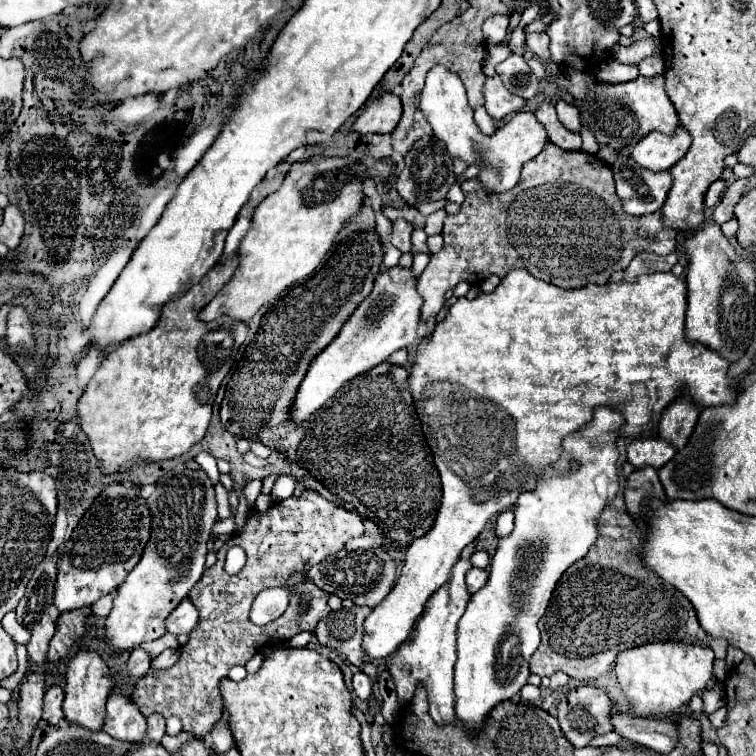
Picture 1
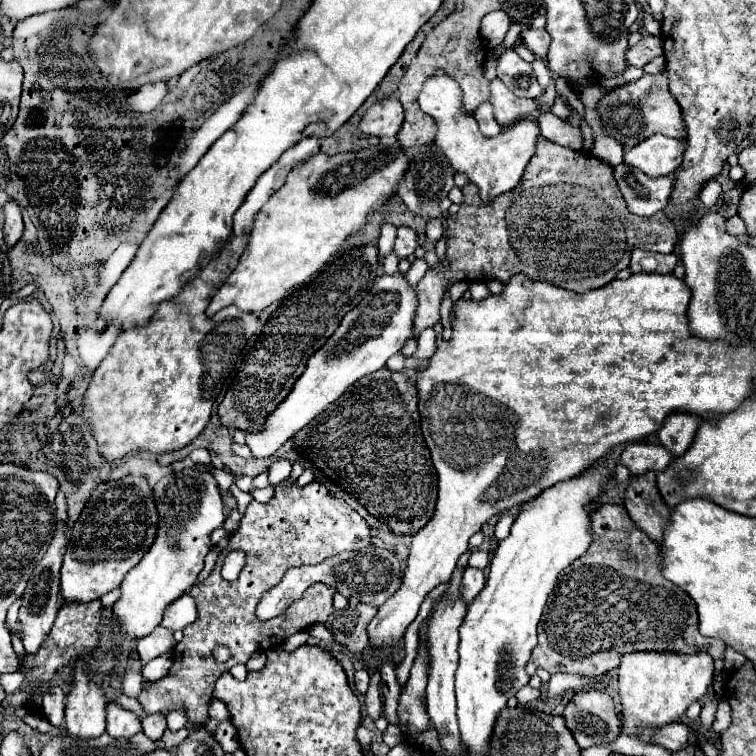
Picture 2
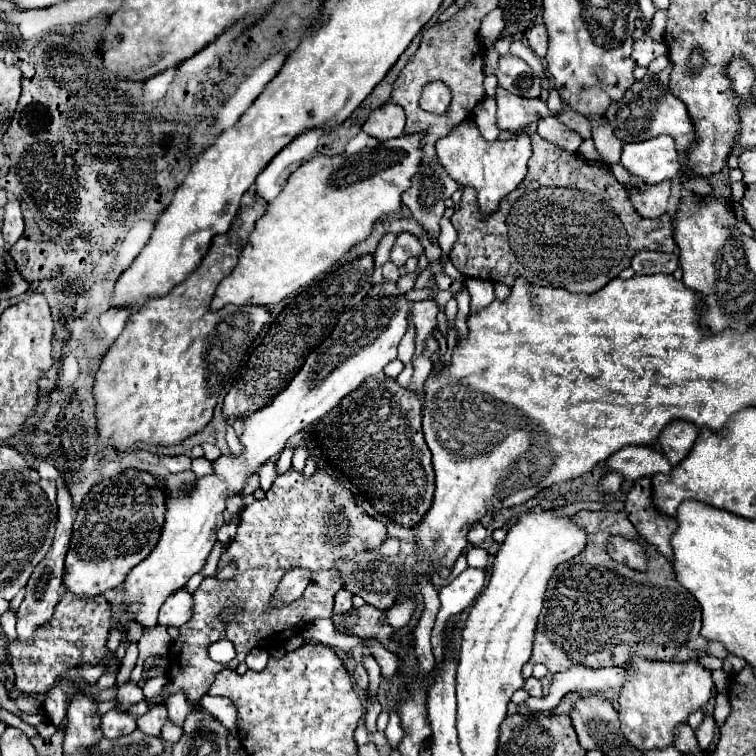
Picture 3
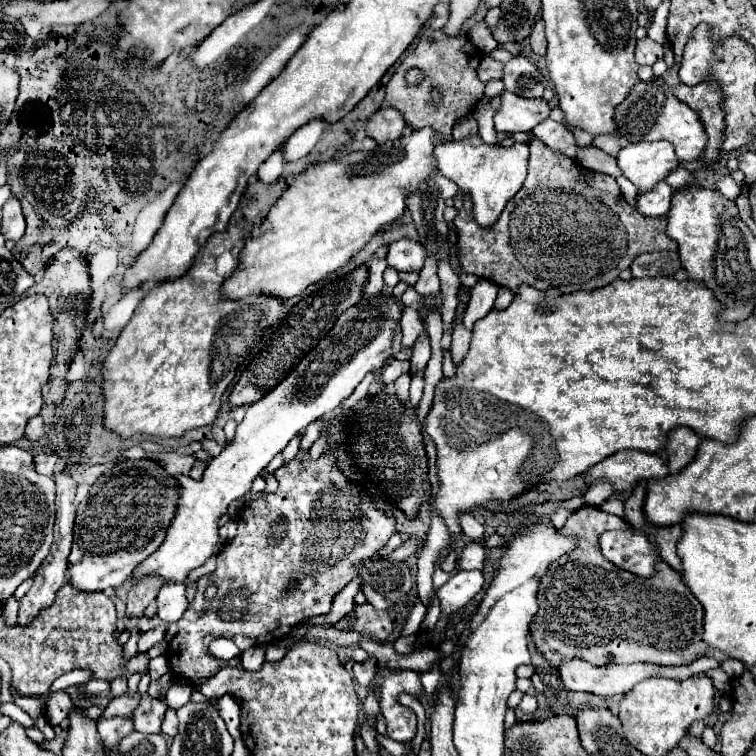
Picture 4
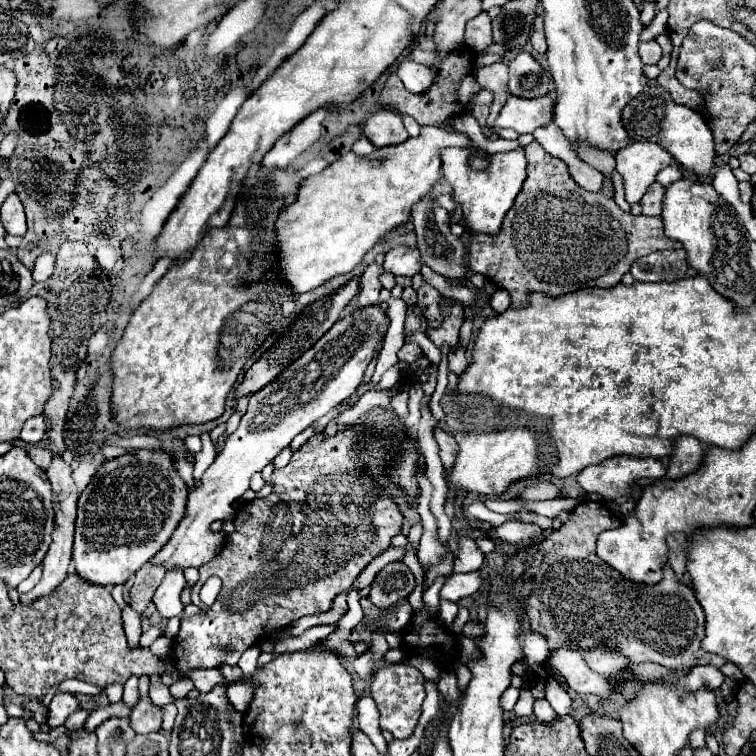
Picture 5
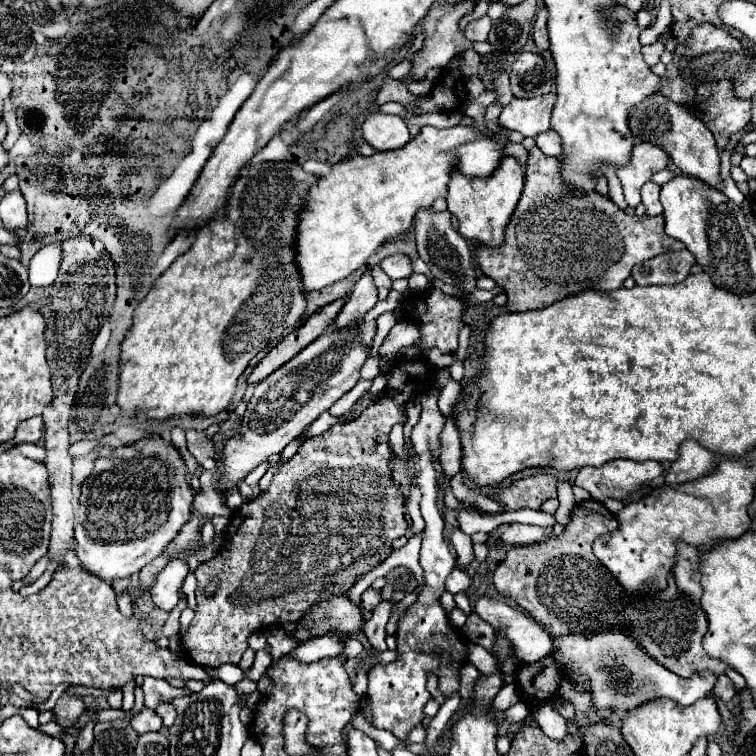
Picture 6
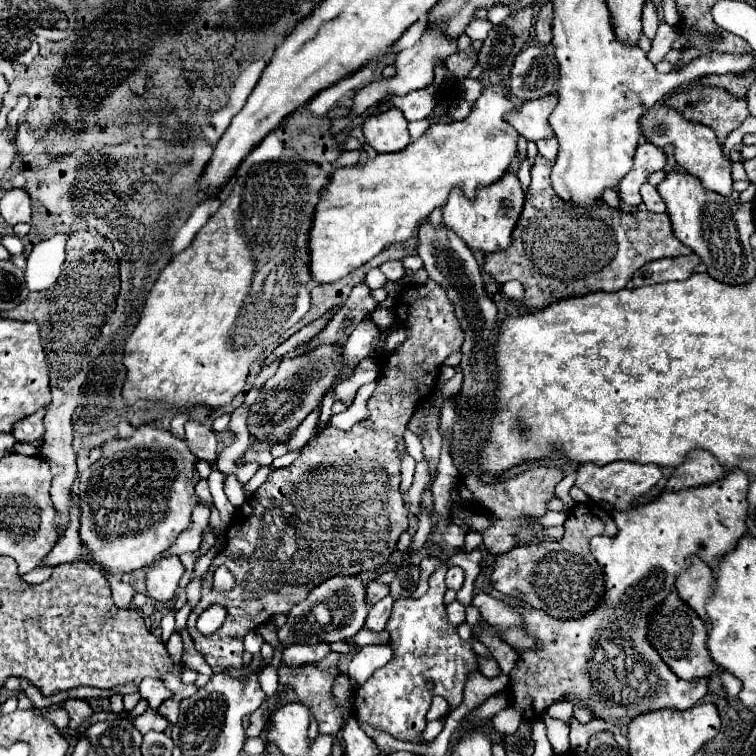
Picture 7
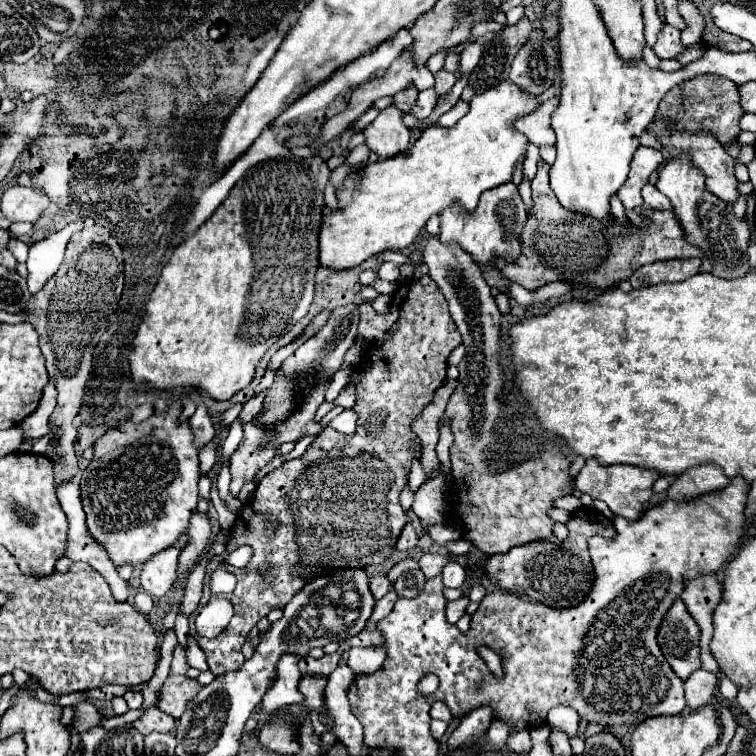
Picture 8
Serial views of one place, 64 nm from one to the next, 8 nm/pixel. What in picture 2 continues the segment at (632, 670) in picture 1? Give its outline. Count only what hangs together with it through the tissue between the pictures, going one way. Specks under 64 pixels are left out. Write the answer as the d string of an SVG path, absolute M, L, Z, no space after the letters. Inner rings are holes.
M634 652L624 654L618 668L618 688L622 700L622 734L644 744L652 744L656 728L678 722L688 706L704 700L714 680L714 664L708 652L690 656L668 652Z

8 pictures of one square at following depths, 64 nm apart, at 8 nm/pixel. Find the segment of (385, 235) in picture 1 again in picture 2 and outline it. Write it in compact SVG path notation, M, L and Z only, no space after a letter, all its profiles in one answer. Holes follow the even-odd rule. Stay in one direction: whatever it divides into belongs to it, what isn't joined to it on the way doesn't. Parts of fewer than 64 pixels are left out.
M382 224L382 232L380 232L380 240L378 240L378 252L380 252L380 262L392 252L394 246L394 238L396 238L396 228L390 224Z

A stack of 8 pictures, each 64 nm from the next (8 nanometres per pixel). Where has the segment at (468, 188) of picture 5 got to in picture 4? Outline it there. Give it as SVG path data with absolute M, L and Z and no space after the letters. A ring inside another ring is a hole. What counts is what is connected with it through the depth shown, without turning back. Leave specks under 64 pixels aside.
M464 138L440 144L434 154L438 170L472 200L472 216L482 228L492 228L496 224L502 210L522 188L526 178L528 146L520 142L514 142L510 148L492 148L490 144L484 144L482 138Z

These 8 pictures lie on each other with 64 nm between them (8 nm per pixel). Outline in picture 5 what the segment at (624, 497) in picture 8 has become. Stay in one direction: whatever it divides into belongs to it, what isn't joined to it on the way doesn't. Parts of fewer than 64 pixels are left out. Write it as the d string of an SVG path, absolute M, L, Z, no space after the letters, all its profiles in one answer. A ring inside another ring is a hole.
M614 456L602 464L584 468L576 482L586 492L600 494L602 500L614 500L628 496L636 484L636 478L662 478L666 468L656 458L632 458Z

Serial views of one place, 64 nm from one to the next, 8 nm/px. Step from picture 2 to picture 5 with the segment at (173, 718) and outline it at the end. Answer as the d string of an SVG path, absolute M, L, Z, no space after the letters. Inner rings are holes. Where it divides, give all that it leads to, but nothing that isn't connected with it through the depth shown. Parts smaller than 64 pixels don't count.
M184 678L184 680L178 680L176 684L170 686L170 694L172 694L174 698L184 698L192 688L194 688L194 684L192 684L188 678Z

